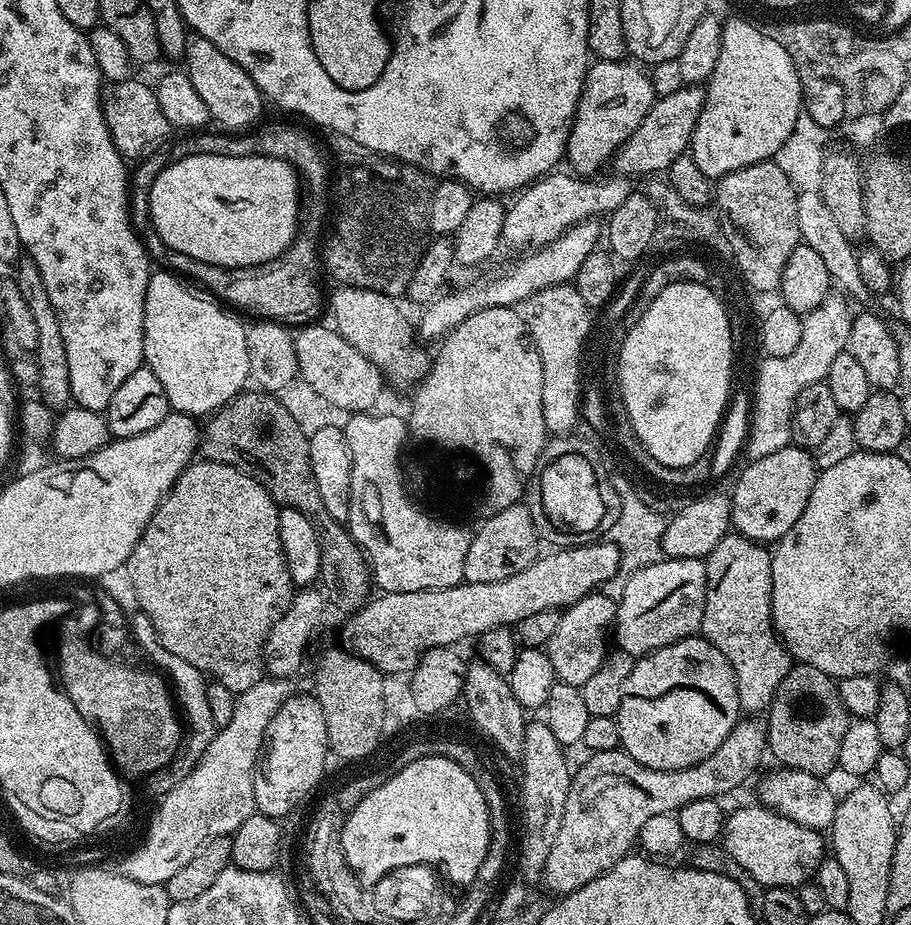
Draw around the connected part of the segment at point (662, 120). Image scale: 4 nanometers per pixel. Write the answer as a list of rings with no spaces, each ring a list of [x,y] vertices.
[[[685,86],[674,94],[659,97],[645,114],[644,121],[616,152],[616,172],[648,176],[651,172],[667,173],[671,164],[689,151],[692,142],[692,132],[700,117],[704,105],[705,89],[700,86]]]

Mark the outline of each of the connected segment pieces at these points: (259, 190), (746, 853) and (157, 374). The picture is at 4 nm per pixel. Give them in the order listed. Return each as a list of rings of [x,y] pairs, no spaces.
[[[194,154],[182,162],[170,163],[154,176],[148,192],[151,227],[172,252],[189,255],[198,262],[222,268],[246,268],[278,259],[291,246],[301,223],[302,180],[296,169],[278,158],[265,156],[215,156]]]
[[[740,808],[727,817],[723,825],[722,843],[730,854],[765,889],[799,889],[816,875],[816,867],[826,856],[826,840],[819,831],[807,828],[785,816],[778,816],[769,808]]]
[[[167,270],[156,271],[149,275],[146,286],[144,364],[154,374],[154,378],[162,382],[162,390],[166,390],[171,411],[183,412],[193,418],[201,418],[200,416],[204,415],[207,417],[229,404],[235,396],[239,396],[249,383],[245,325],[239,324],[235,320],[237,317],[221,307],[215,299],[207,295],[195,296],[186,285],[176,281],[179,279],[173,273]]]

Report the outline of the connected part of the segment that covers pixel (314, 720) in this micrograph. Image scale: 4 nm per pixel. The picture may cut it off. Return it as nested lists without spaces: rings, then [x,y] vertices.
[[[289,695],[274,718],[270,718],[268,729],[264,732],[264,747],[258,761],[262,778],[257,779],[255,791],[256,812],[259,815],[287,811],[315,784],[323,760],[325,738],[326,714],[322,712],[322,706],[316,701],[315,695]]]

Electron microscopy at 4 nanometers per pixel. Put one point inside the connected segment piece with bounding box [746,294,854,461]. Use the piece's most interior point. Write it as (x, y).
(826, 330)

